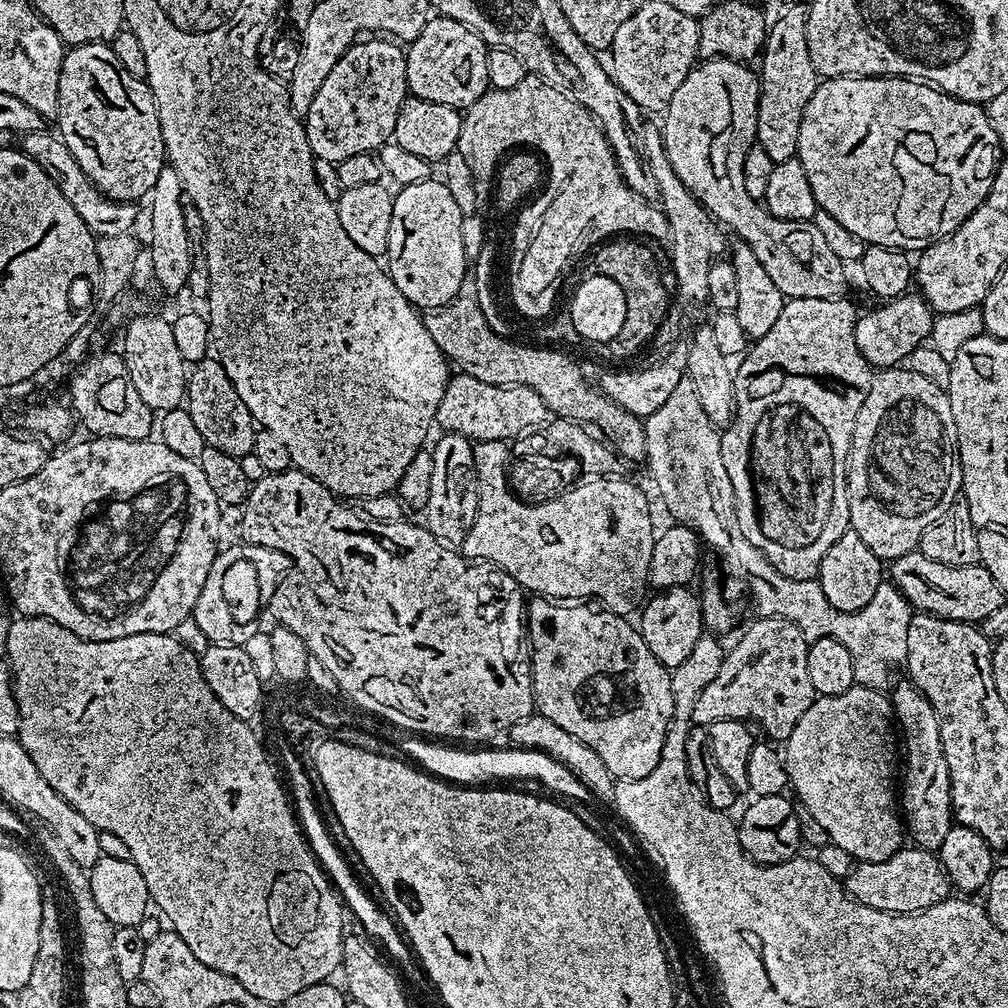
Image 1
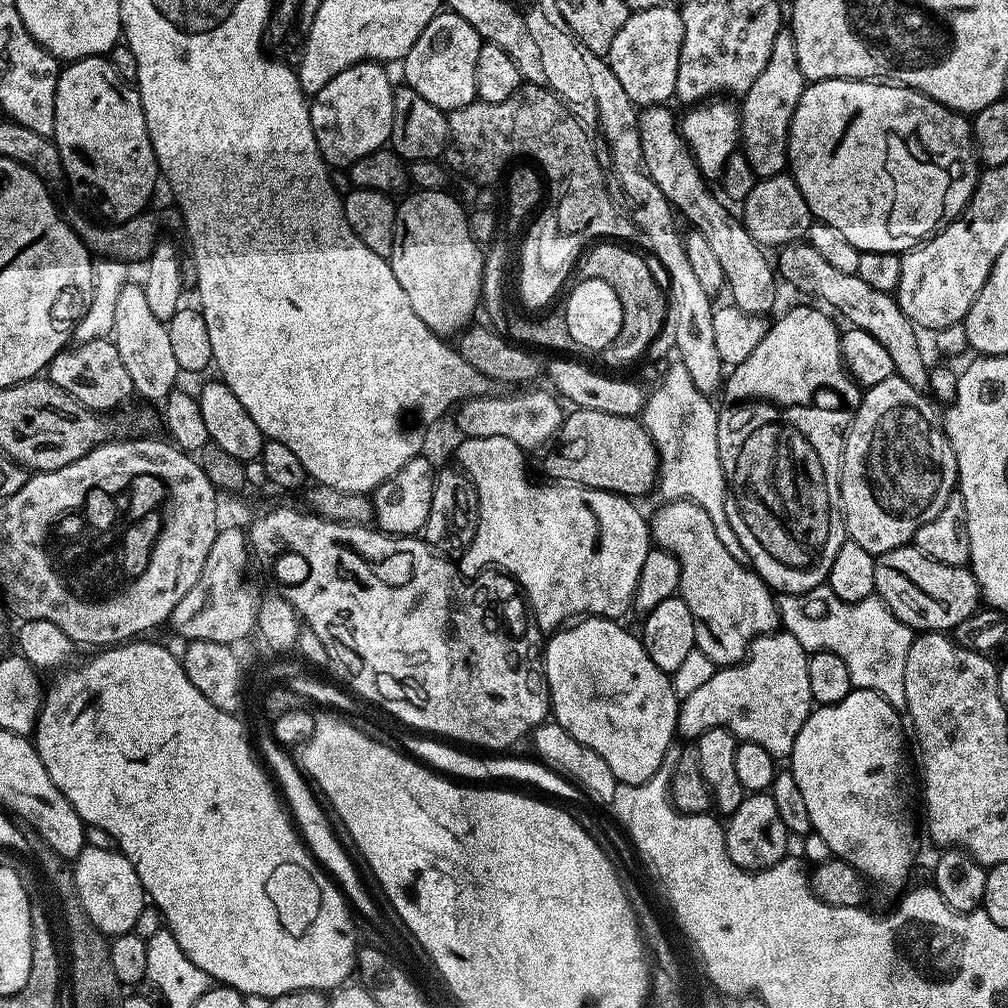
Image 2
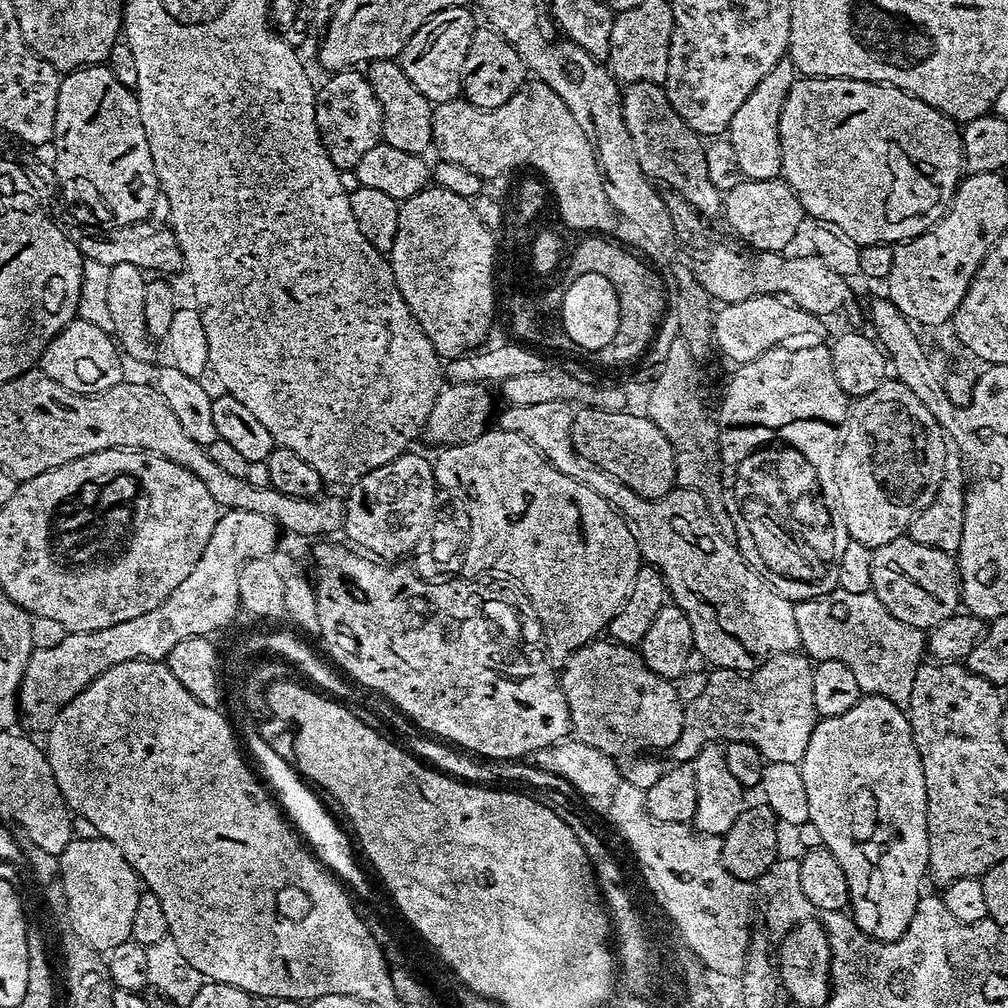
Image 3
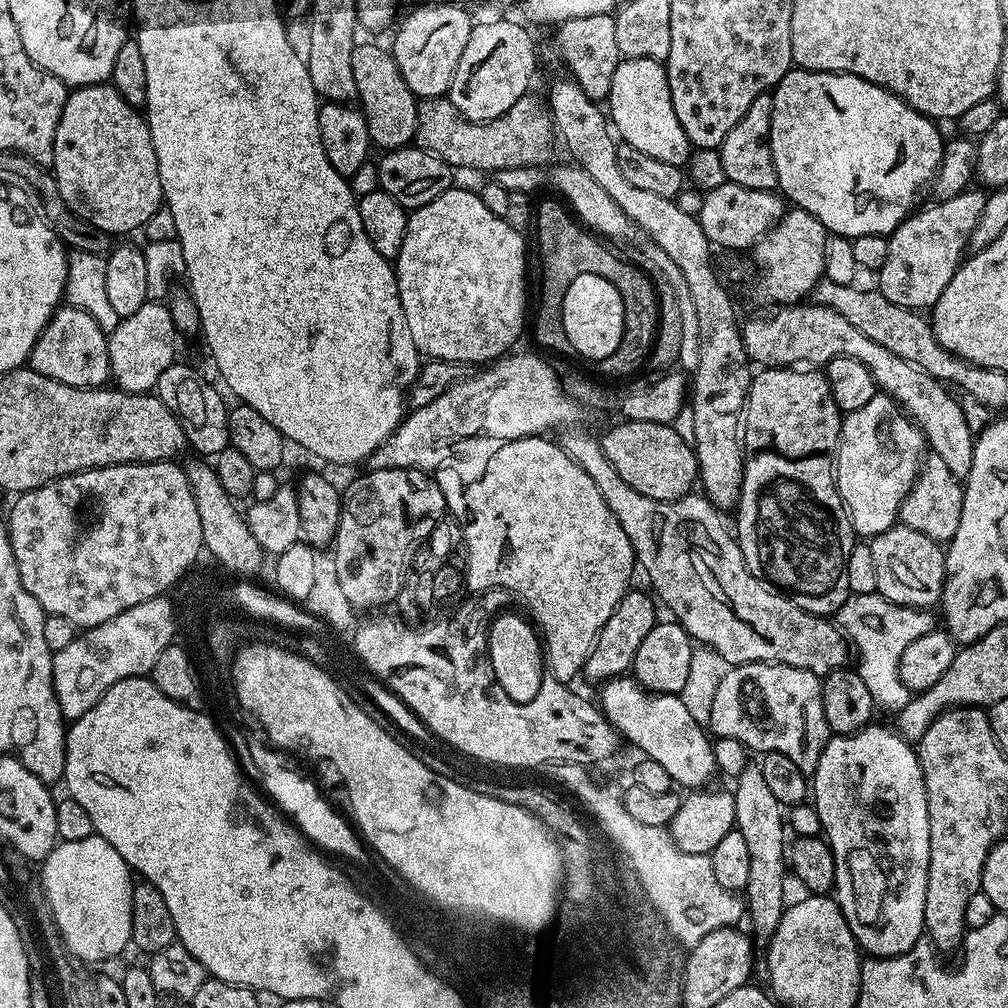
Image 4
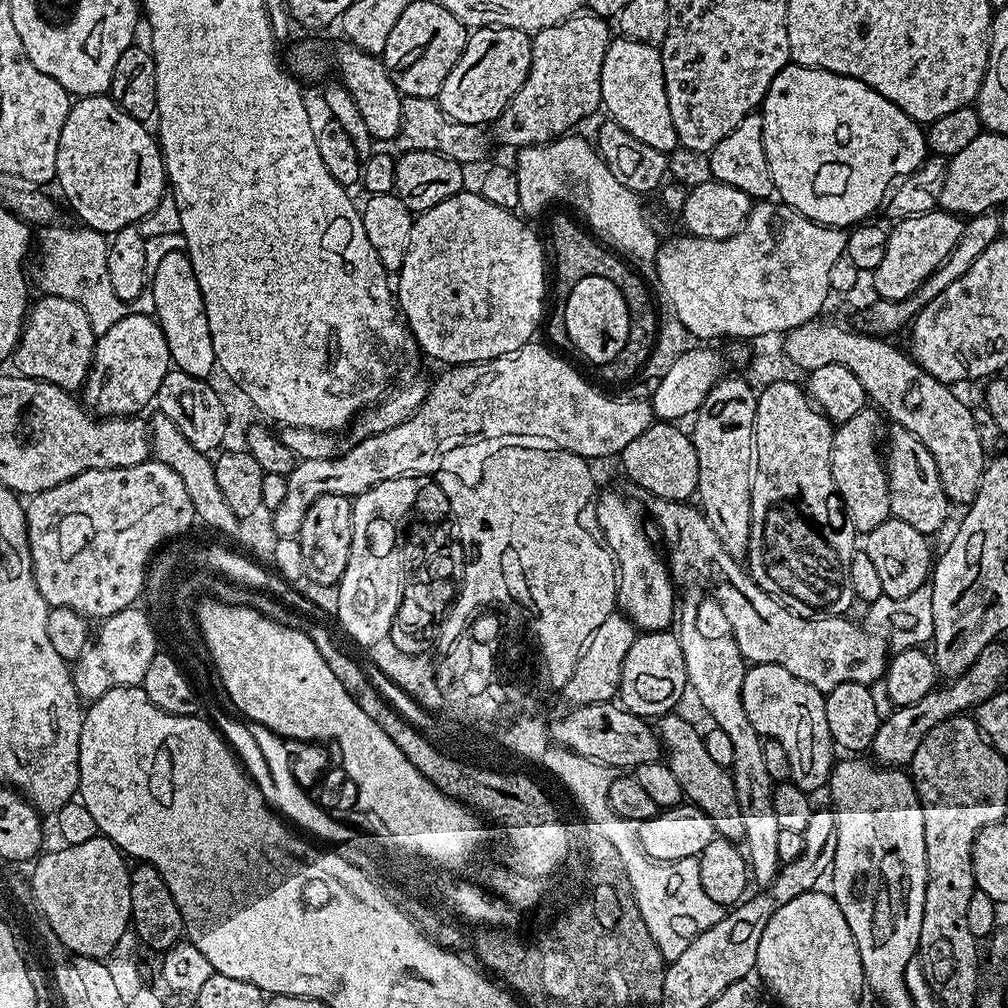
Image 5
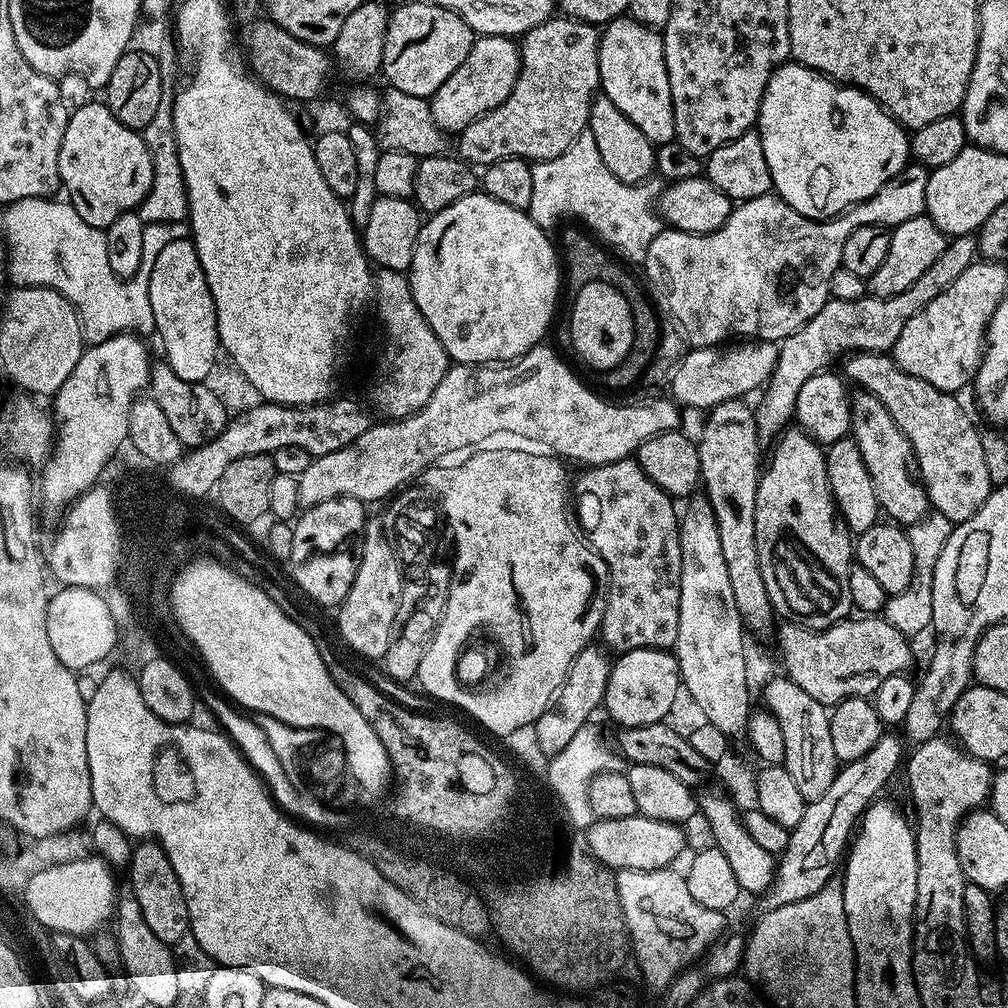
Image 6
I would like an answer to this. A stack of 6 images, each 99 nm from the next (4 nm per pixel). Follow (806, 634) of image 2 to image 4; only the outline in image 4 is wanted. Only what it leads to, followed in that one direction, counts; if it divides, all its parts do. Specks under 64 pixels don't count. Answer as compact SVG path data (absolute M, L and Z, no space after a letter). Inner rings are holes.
M880 593L854 595L850 594L836 613L837 627L851 642L858 654L856 671L866 685L877 709L884 709L889 714L900 712L911 699L912 693L901 682L898 674L898 664L901 662L901 654L923 634L935 631L934 615L927 609L902 607L900 604L892 604Z

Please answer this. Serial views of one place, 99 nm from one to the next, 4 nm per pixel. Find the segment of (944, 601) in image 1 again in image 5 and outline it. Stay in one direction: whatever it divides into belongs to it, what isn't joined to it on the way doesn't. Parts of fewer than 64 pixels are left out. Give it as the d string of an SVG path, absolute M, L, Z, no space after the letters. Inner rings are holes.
M891 518L884 520L874 530L863 533L862 551L870 557L870 562L882 582L884 595L890 598L905 598L917 588L927 585L934 567L934 552L929 537L923 536L914 526Z

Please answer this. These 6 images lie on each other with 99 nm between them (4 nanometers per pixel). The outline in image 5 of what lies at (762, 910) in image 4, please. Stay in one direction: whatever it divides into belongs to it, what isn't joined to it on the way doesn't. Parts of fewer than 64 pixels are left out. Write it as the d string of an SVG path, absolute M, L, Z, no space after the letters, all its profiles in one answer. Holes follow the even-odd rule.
M696 592L683 593L678 608L678 635L682 646L682 658L686 662L688 688L696 691L702 707L708 711L711 723L726 732L731 741L733 762L730 767L738 806L742 810L742 828L744 830L743 847L750 876L760 886L772 883L780 871L778 838L780 827L774 815L772 790L774 781L770 770L766 770L764 740L754 730L746 710L742 707L742 682L746 671L744 655L738 650L738 642L722 614L715 599L700 600ZM680 624L680 628L679 628ZM748 847L748 848L747 848Z

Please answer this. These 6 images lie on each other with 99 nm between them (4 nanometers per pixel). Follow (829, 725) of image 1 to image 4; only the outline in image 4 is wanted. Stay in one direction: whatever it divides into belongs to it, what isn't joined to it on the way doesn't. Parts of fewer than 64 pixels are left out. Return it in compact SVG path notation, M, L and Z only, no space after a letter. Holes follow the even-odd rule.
M877 722L869 723L867 728L860 728L857 732L836 734L829 739L822 750L822 758L818 758L816 771L810 776L810 800L818 810L820 827L834 854L836 867L836 886L834 899L839 904L853 938L869 957L873 956L901 956L906 954L925 935L924 907L926 906L926 878L930 866L930 814L926 806L926 786L917 749L901 738L895 727L883 728Z

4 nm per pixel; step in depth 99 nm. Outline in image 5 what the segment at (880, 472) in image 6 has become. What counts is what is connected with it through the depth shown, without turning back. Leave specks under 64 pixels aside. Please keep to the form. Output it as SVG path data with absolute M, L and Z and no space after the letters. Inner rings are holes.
M893 423L892 437L886 448L886 471L888 474L888 497L890 498L890 516L893 520L901 520L923 536L931 537L948 520L950 501L942 490L942 482L938 478L938 468L934 466L934 458L930 458L930 450L898 423Z

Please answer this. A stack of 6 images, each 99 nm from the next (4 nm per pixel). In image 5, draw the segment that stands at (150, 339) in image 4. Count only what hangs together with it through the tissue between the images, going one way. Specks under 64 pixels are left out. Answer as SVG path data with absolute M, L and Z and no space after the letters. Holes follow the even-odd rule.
M133 311L96 338L92 368L82 389L83 403L100 418L143 413L143 408L157 399L159 386L172 367L166 335L158 320Z

